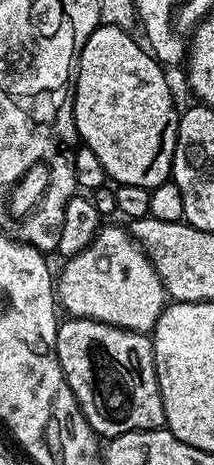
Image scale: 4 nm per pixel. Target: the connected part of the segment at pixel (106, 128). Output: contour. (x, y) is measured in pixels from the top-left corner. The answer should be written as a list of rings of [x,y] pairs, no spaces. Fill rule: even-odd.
[[[100,24],[85,35],[79,45],[78,59],[74,65],[72,109],[79,143],[94,150],[98,162],[102,162],[106,170],[108,180],[116,180],[117,185],[142,186],[151,190],[162,186],[171,177],[180,112],[176,108],[175,98],[172,97],[172,88],[164,77],[165,69],[132,34],[115,24]]]

